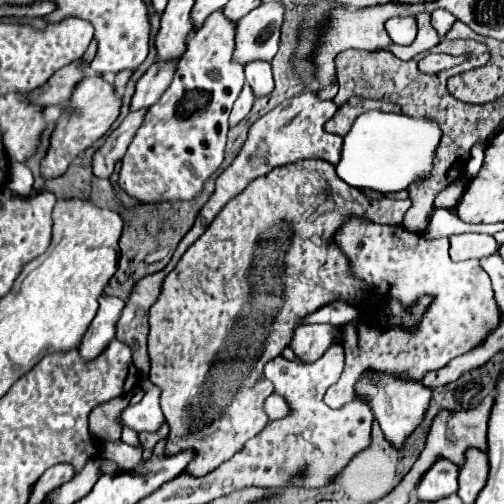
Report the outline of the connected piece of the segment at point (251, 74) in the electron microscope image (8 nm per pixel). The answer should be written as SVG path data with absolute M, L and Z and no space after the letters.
M260 60L250 62L244 66L244 72L246 72L246 82L250 84L256 98L268 96L268 92L272 92L274 80L272 80L272 68L268 62L260 62Z

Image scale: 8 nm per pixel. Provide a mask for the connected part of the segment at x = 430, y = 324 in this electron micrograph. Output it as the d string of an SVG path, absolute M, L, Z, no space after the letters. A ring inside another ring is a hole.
M360 216L344 220L340 232L336 232L334 238L336 246L340 246L344 256L348 256L348 268L352 276L372 286L370 298L362 300L362 306L366 308L360 308L356 304L358 316L346 326L298 326L290 342L290 348L302 362L316 362L334 344L340 344L344 348L344 372L340 380L324 394L324 402L330 408L340 408L346 402L358 398L354 392L354 384L364 370L394 372L404 378L422 380L428 370L438 370L452 358L472 350L500 322L500 308L496 308L496 298L492 296L492 282L488 280L488 274L480 268L478 260L448 260L448 238L428 242L420 234L408 232L402 226L372 224L370 220L360 220ZM426 294L432 296L432 304L426 308L416 328L382 328L380 324L374 324L378 322L378 306L382 306L384 302L394 298L404 304L404 308L412 308L412 304L416 304L416 300Z

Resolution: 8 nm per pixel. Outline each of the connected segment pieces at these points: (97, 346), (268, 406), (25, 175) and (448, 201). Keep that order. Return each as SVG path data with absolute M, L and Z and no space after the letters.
M112 296L100 298L98 314L92 320L88 332L84 334L78 350L84 360L98 358L108 348L112 338L116 338L116 324L120 320L120 312L124 310L124 304L126 302L120 298L112 298Z
M272 394L264 402L264 412L268 414L270 420L280 420L280 418L288 416L288 412L292 412L292 408L288 402L284 402L284 398L278 398L278 394Z
M13 162L10 172L8 188L20 196L30 196L34 184L31 170L24 163Z
M466 172L460 174L460 178L456 178L456 182L448 184L448 188L444 188L436 200L434 200L434 208L452 208L460 202L464 190L468 186L468 178L466 178Z

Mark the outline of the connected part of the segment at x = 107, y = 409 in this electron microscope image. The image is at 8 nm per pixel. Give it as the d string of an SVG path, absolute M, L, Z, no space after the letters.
M133 392L122 394L120 398L104 402L90 412L90 432L98 440L120 440L122 426L118 424L118 416L128 406L133 395Z

